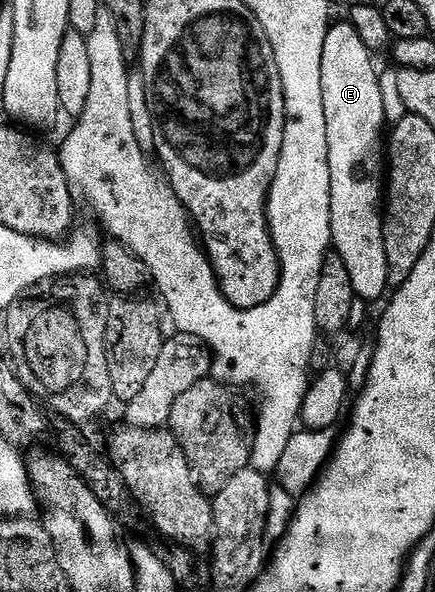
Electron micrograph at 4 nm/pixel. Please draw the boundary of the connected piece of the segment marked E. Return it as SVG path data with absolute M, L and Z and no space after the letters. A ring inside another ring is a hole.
M350 23L338 25L332 24L328 28L325 35L325 47L321 51L321 95L325 103L325 135L329 139L329 187L326 192L331 196L331 202L327 205L325 210L326 216L329 218L329 236L330 244L333 246L334 252L341 259L341 263L345 263L345 268L349 270L349 279L353 283L353 291L356 298L360 302L375 301L383 292L388 292L389 286L387 280L389 279L389 267L385 259L385 239L383 238L383 213L381 212L381 202L385 197L385 108L382 106L381 87L379 86L379 73L375 65L371 62L373 59L372 52L367 50L367 47L361 41L360 35Z

